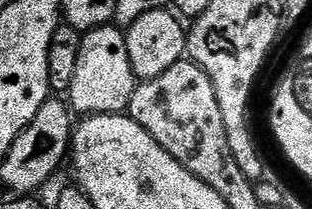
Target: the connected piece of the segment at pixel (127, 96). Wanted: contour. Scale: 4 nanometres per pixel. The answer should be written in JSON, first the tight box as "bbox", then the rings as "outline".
{"bbox":[68,25,139,117],"outline":[[[106,25],[84,32],[80,39],[77,60],[73,63],[73,76],[69,79],[68,106],[81,117],[128,112],[139,80],[131,69],[131,59],[127,57],[125,31],[117,28],[117,25]]]}

